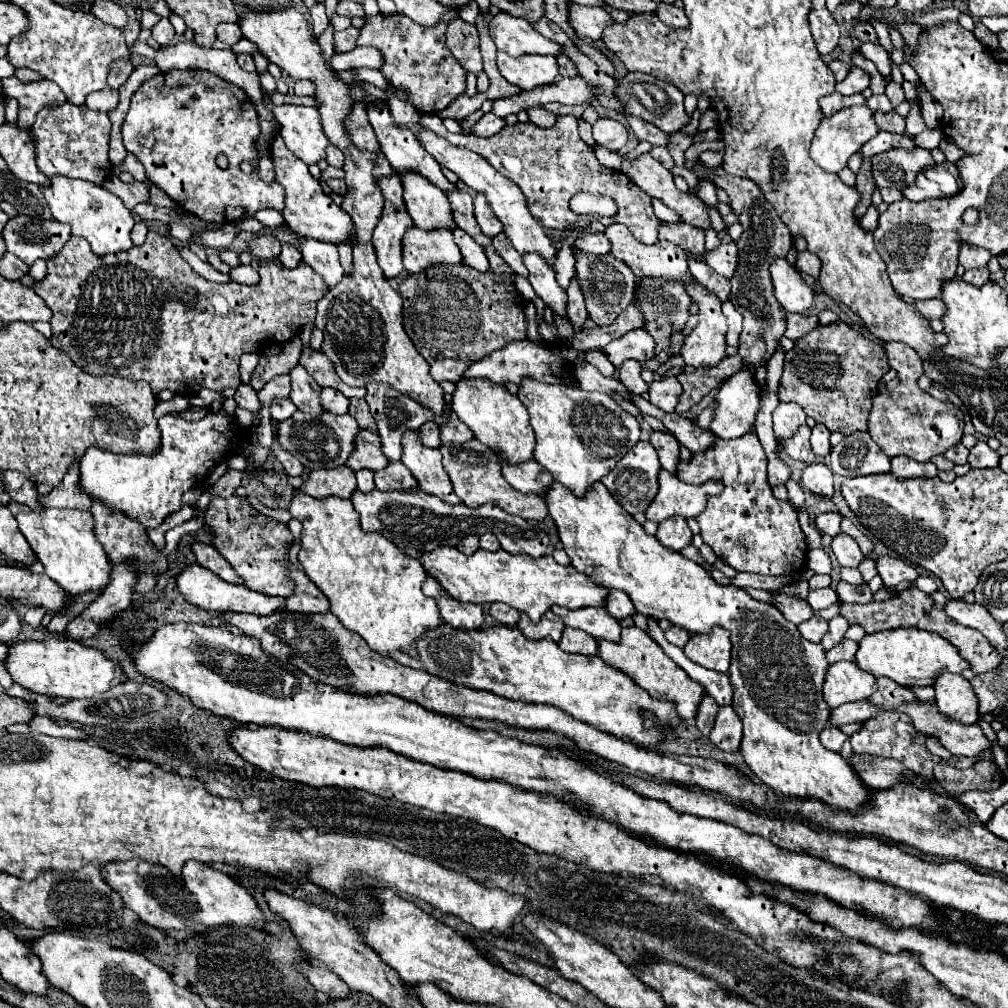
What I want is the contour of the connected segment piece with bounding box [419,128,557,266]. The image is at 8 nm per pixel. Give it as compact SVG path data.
M421 128L421 132L419 132L419 142L421 142L421 146L423 146L441 166L445 166L445 168L449 168L451 172L455 172L455 174L459 176L459 180L461 180L465 186L473 188L475 192L485 192L485 194L487 194L487 200L489 200L489 204L491 204L495 216L503 222L505 234L509 236L511 244L515 246L515 250L517 250L521 256L525 256L527 252L539 252L539 256L543 256L543 260L547 260L547 264L553 266L555 256L557 256L557 246L553 244L551 238L547 238L547 234L543 232L543 226L541 226L537 220L533 220L533 216L529 214L529 210L527 210L527 206L525 206L525 198L523 198L523 194L521 194L521 190L517 188L515 182L511 182L511 180L507 180L505 176L501 176L483 156L479 156L479 154L475 154L475 152L471 152L471 150L465 150L465 148L457 148L457 146L449 144L447 140L435 136L433 132L429 132L429 130L425 130L425 128Z

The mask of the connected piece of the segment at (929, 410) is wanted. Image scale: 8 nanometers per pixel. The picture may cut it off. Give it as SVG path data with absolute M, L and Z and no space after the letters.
M891 342L885 344L885 352L889 366L897 370L901 384L895 390L889 390L885 386L879 388L869 412L869 434L889 458L903 454L919 462L927 462L961 440L965 426L963 414L951 404L933 400L917 386L919 376L923 376L923 364L919 360L919 354L911 346Z

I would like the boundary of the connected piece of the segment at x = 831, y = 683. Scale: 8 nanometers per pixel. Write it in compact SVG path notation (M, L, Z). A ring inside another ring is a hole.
M835 662L829 666L823 698L831 708L845 702L867 700L875 692L875 676L861 670L855 662Z

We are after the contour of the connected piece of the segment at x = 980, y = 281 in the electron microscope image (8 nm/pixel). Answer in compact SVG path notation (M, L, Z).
M973 268L973 270L965 270L963 280L975 286L983 286L985 282L989 282L989 276L991 276L989 268Z

